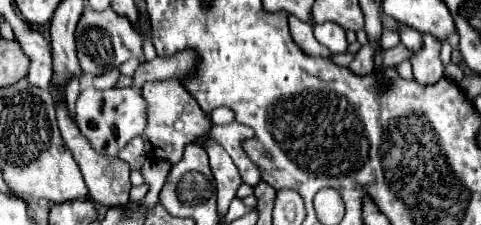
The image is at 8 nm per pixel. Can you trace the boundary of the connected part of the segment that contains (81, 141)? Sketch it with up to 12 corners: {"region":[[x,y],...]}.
{"region":[[58,105],[58,127],[94,201],[128,203],[130,167],[98,155]]}

